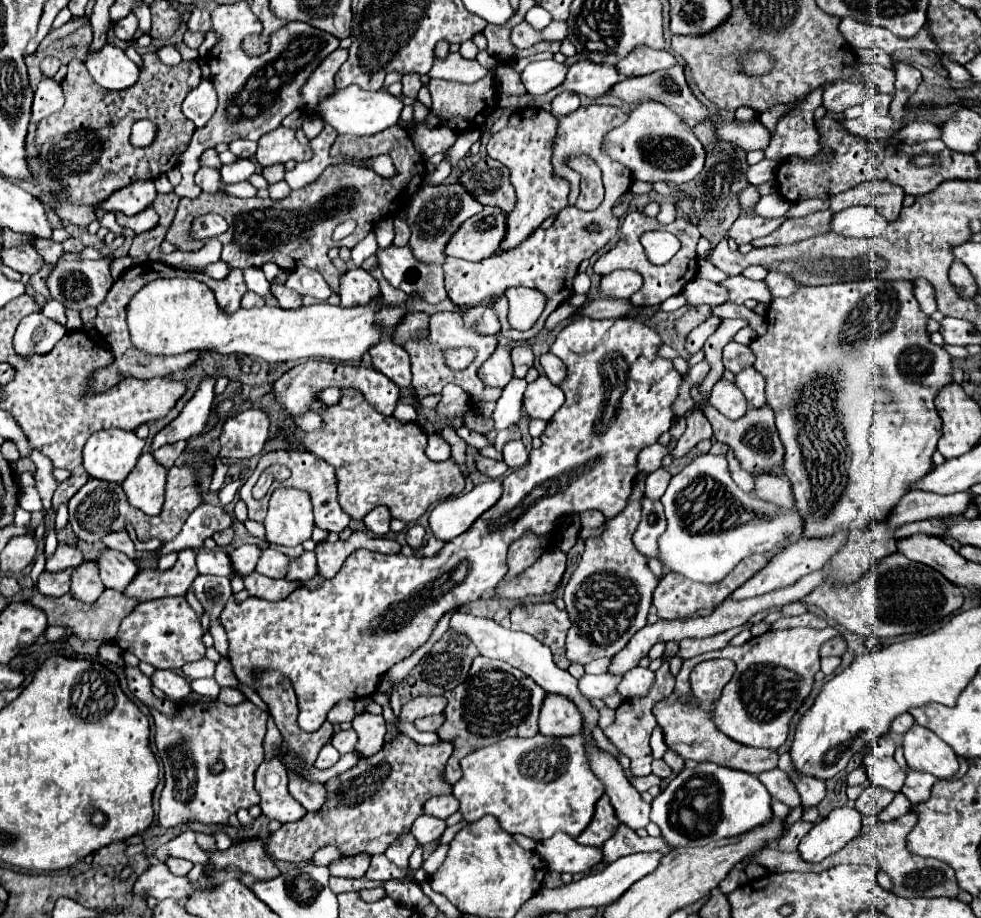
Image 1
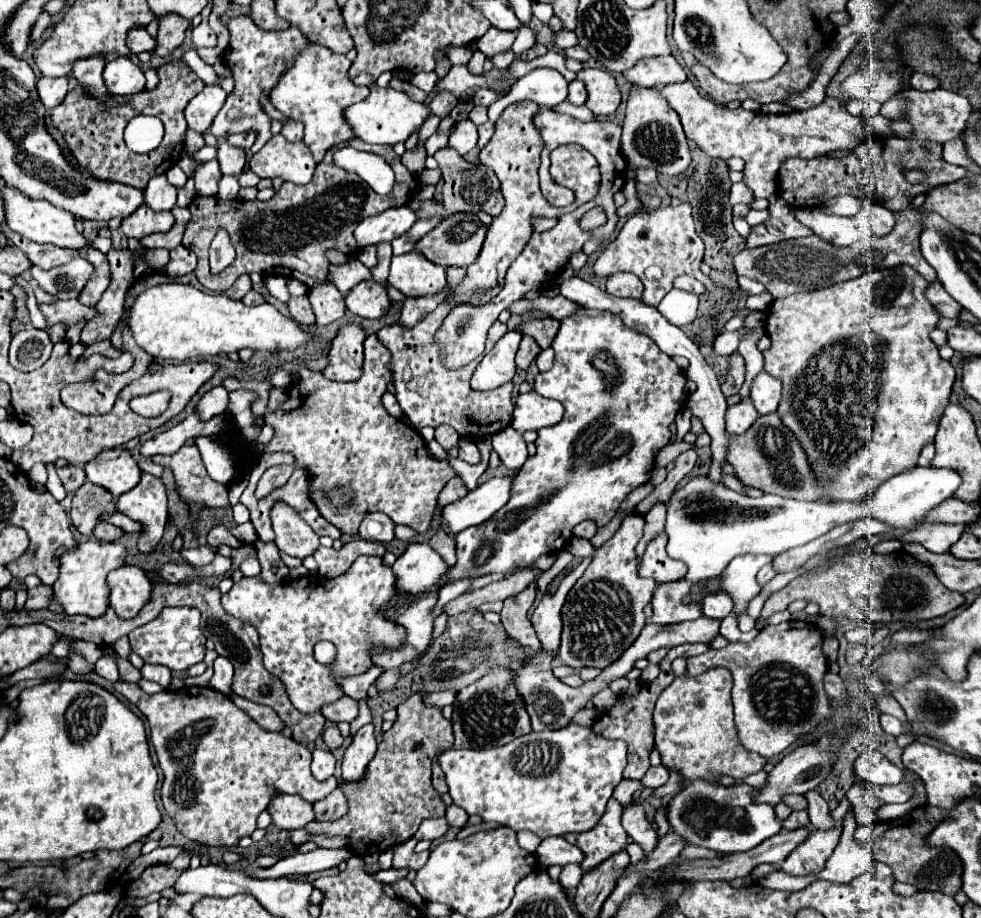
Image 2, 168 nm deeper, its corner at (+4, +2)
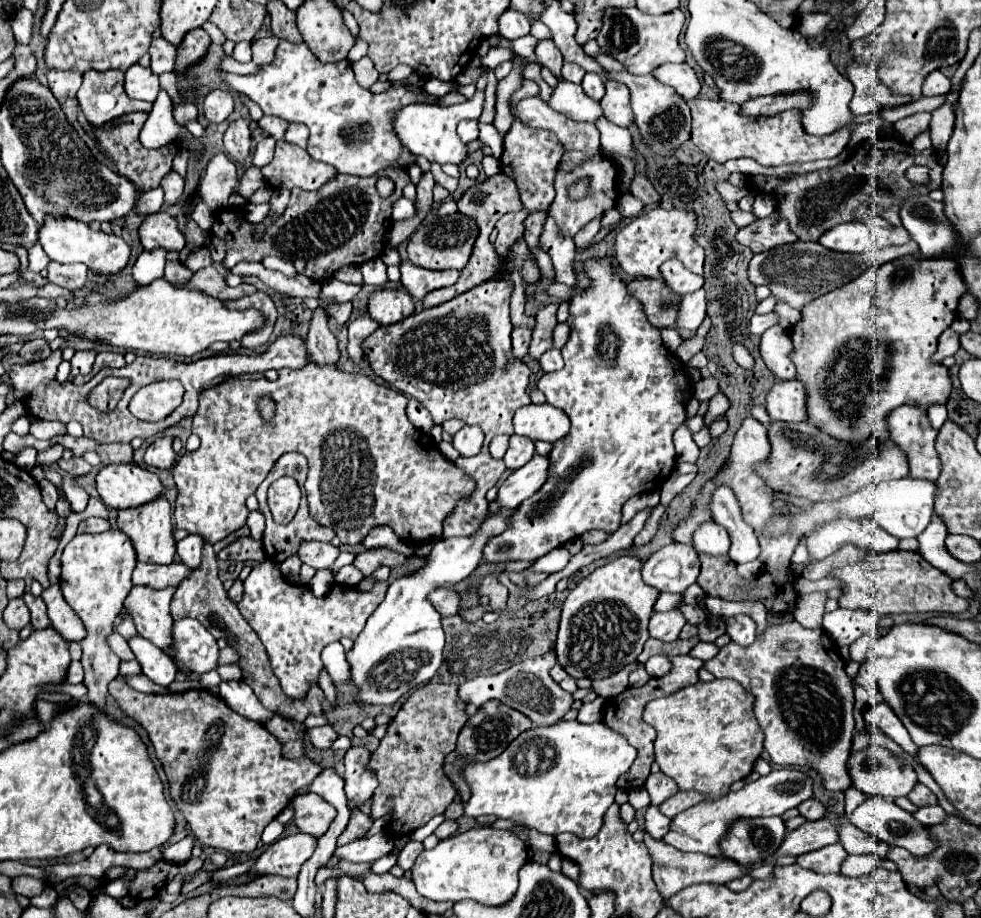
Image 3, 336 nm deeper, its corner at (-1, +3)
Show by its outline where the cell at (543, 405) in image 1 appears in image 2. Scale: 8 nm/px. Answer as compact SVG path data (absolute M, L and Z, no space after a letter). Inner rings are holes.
M524 393L516 399L512 427L520 433L524 431L538 431L542 427L550 427L560 423L564 417L562 403L554 399L542 399L538 393Z

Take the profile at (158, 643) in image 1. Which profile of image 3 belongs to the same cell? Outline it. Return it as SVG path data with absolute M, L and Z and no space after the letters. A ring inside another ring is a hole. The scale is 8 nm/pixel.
M195 618L173 622L173 658L191 672L203 674L217 668L217 640Z

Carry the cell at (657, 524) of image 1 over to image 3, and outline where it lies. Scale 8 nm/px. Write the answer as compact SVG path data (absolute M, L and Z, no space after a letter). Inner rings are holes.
M671 542L643 564L643 580L659 592L685 592L699 576L699 556L687 544Z

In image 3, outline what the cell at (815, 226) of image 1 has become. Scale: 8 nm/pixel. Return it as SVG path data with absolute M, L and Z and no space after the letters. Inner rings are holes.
M773 212L771 216L757 220L751 226L739 228L735 238L743 246L749 246L755 254L799 240L795 236L795 232L791 232L791 228L787 228L787 220L783 220L783 216L779 216L779 212Z

